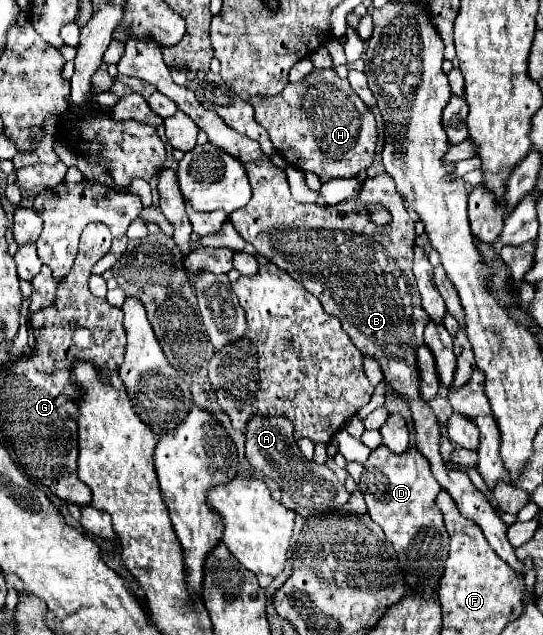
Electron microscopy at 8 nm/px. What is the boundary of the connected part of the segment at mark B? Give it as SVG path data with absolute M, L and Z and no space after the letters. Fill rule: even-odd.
M130 38L130 42L126 42L126 54L118 62L118 72L154 84L162 94L170 96L176 102L178 110L190 116L198 124L198 128L206 132L208 140L214 146L234 154L238 160L244 160L252 186L252 198L244 208L230 214L230 220L236 226L238 234L246 242L250 242L258 254L286 270L294 280L302 282L304 288L322 302L322 308L342 322L342 328L350 336L354 346L364 356L370 356L380 364L384 380L410 402L416 448L428 458L438 484L450 492L450 496L458 504L460 514L474 520L482 528L494 552L504 558L514 570L522 572L524 564L516 560L514 548L506 538L508 526L492 510L488 498L470 482L468 474L464 470L448 468L442 460L442 426L430 404L422 402L422 394L418 390L420 378L414 354L418 352L420 344L424 344L424 328L430 320L426 318L426 312L418 302L418 290L414 290L414 222L404 208L402 194L398 194L394 180L386 172L382 172L374 178L366 178L356 198L344 200L334 206L300 204L290 194L286 174L282 170L276 170L276 166L260 150L260 144L256 140L250 140L248 136L230 128L214 110L206 110L196 100L192 90L174 84L170 68L162 60L162 52L158 50L158 46L154 46L154 42L150 42L150 38ZM368 204L382 204L392 214L392 220L384 226L378 226L376 222L372 222L370 212L366 210Z

